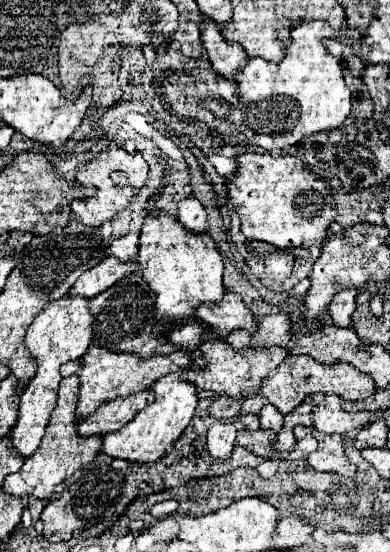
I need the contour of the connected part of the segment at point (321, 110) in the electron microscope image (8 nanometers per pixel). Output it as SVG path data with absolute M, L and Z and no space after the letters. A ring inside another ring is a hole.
M304 21L290 29L290 47L282 61L272 63L250 57L244 67L232 75L238 85L236 103L204 99L202 107L218 119L226 119L254 145L270 151L282 151L296 145L302 137L334 129L350 113L350 89L344 83L340 61L330 55L322 39L336 35L328 21Z

